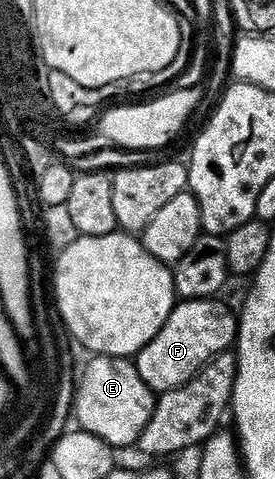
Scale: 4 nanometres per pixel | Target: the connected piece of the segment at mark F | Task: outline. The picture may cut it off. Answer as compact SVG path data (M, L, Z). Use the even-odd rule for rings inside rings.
M223 298L180 299L166 317L162 329L150 337L142 350L137 351L134 362L138 377L146 381L152 392L169 391L194 377L216 355L229 350L236 342L237 312L223 303Z

